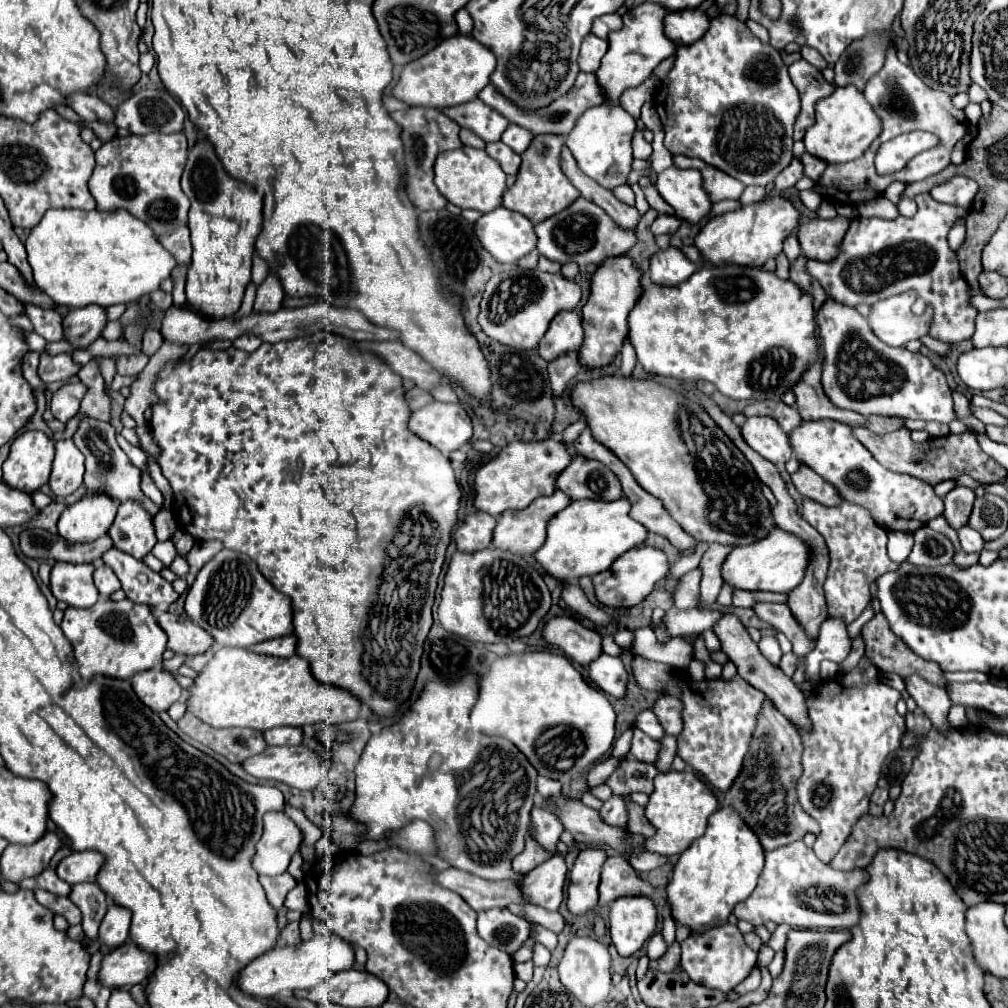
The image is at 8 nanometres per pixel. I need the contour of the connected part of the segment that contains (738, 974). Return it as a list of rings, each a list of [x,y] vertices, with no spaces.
[[[732,924],[714,926],[706,932],[692,932],[680,946],[682,946],[682,968],[688,972],[688,976],[698,984],[722,992],[730,992],[736,984],[740,984],[754,968],[758,956],[754,950],[746,946],[740,930]]]

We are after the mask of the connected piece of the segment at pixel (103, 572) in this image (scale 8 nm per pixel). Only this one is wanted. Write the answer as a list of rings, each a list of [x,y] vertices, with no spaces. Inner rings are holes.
[[[108,566],[96,568],[96,572],[94,572],[94,584],[96,584],[98,592],[100,592],[102,596],[106,596],[106,598],[108,598],[112,592],[120,590],[120,580],[116,578],[116,574],[114,574]]]

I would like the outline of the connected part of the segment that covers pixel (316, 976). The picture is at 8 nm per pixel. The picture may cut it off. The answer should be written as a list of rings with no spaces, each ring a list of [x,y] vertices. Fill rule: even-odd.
[[[316,934],[312,940],[302,942],[298,946],[288,948],[272,948],[262,956],[248,962],[236,976],[236,986],[254,996],[254,998],[272,998],[284,990],[304,990],[312,988],[320,982],[326,982],[332,974],[340,970],[348,970],[354,964],[354,950],[340,936],[320,936]]]

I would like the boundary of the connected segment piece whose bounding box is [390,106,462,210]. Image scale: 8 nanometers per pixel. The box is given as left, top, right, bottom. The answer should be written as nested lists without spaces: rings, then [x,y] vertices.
[[[414,106],[402,112],[392,112],[390,114],[400,126],[402,126],[402,142],[406,148],[406,168],[408,168],[408,196],[414,202],[416,208],[420,210],[440,210],[446,208],[448,200],[438,192],[436,184],[434,184],[434,160],[440,152],[446,150],[456,150],[462,146],[458,132],[460,126],[448,118],[446,114],[442,114],[440,110],[434,108],[422,108],[422,106]]]

